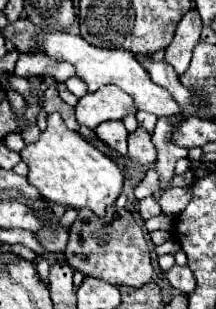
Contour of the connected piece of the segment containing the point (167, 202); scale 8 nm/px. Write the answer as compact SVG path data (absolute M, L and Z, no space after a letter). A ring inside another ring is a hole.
M172 188L172 190L164 192L164 196L160 198L162 212L166 216L178 216L186 208L190 198L192 198L190 188Z

